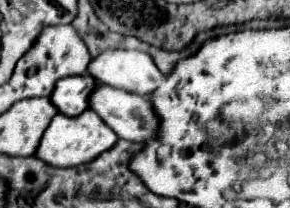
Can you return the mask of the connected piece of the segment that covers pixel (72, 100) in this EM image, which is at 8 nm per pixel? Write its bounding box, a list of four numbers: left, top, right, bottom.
[50,75,98,117]

